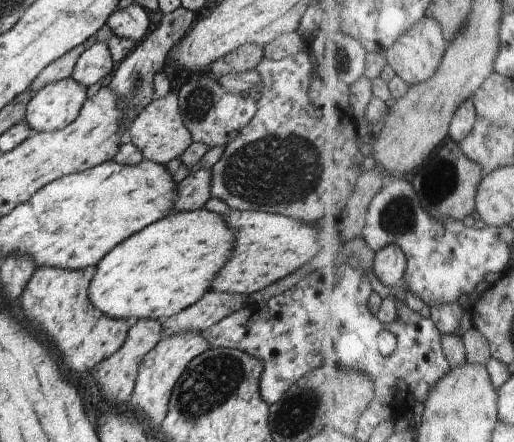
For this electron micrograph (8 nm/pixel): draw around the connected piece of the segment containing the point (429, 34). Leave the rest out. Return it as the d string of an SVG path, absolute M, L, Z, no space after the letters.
M427 16L417 22L408 33L404 34L393 48L389 50L389 62L398 74L413 85L420 84L432 78L445 62L445 56L451 41L446 34L445 27L436 17Z

